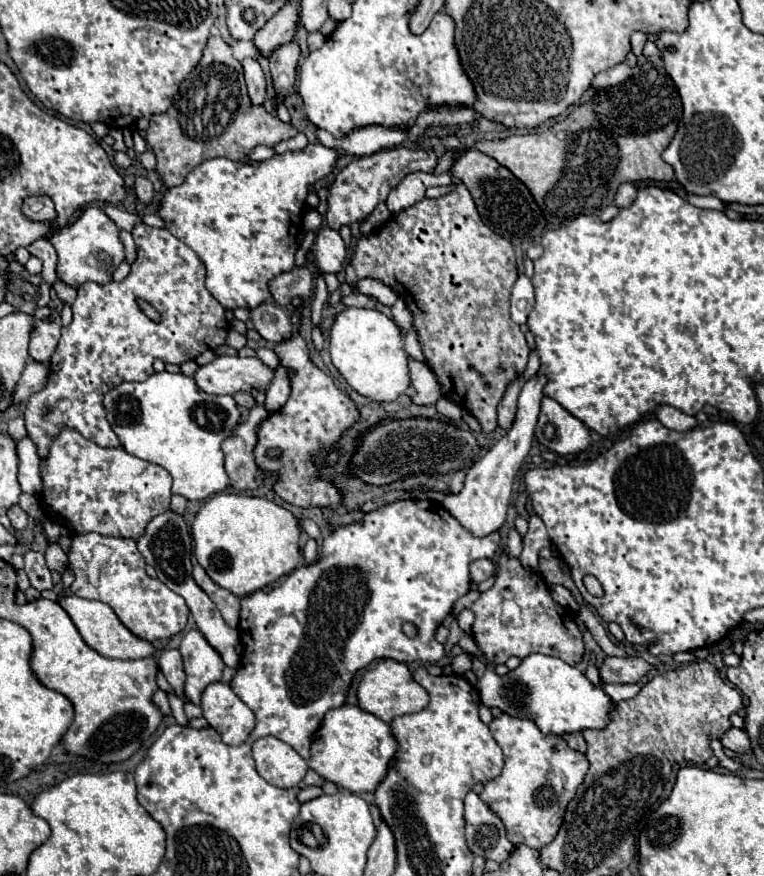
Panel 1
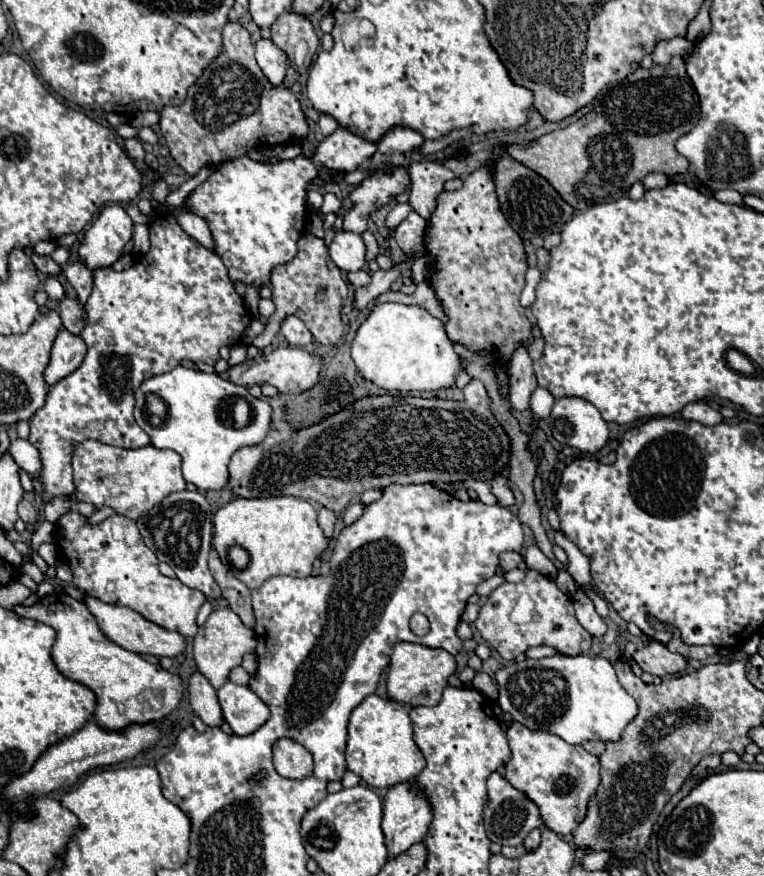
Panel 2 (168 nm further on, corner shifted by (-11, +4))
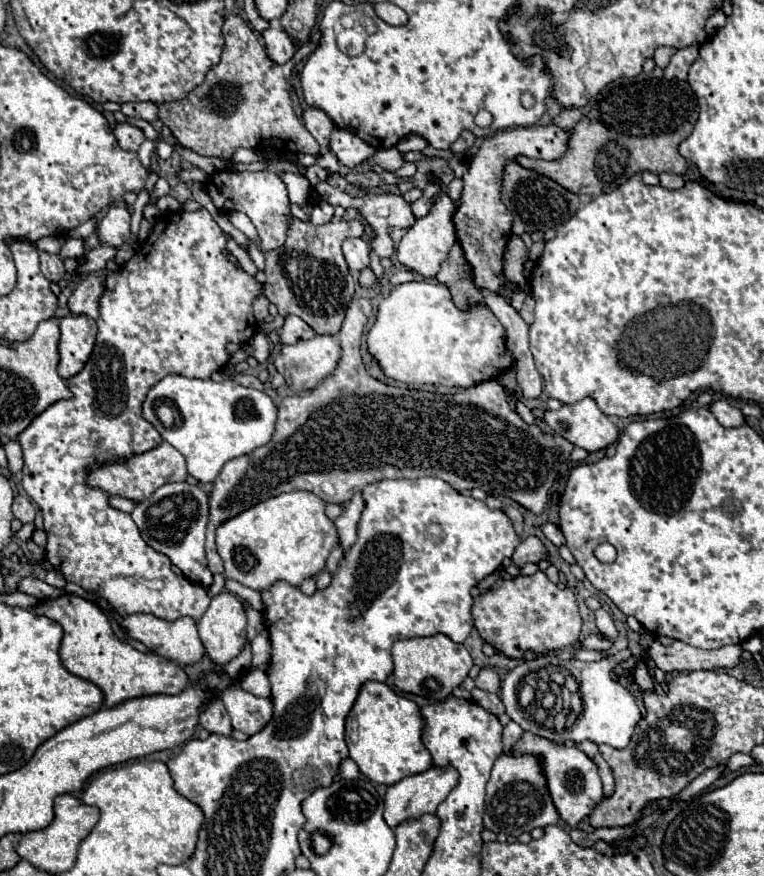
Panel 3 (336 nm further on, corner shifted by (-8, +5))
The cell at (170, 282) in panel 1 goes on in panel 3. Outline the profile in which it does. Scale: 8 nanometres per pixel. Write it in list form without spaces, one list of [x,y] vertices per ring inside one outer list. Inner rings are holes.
[[[204,208],[198,212],[178,210],[158,218],[148,240],[140,246],[140,252],[120,266],[118,272],[106,274],[104,278],[94,350],[86,366],[76,376],[66,380],[68,388],[72,390],[72,398],[48,406],[18,436],[24,452],[22,486],[44,514],[44,530],[48,534],[46,558],[66,576],[68,582],[74,582],[104,598],[120,616],[146,612],[166,622],[174,622],[184,616],[198,622],[210,604],[206,588],[174,574],[170,570],[170,560],[142,540],[130,514],[110,508],[108,494],[88,488],[84,476],[86,466],[94,460],[124,462],[134,454],[134,450],[140,450],[142,454],[162,442],[160,434],[142,418],[144,396],[160,378],[168,374],[210,378],[214,370],[222,370],[228,362],[228,342],[244,344],[256,334],[258,328],[252,314],[252,300],[262,292],[262,284],[228,262],[228,258],[222,254],[224,248],[226,234]]]

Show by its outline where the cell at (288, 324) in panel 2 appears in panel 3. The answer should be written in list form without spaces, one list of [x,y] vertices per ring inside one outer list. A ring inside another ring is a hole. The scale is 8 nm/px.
[[[288,316],[282,330],[280,330],[282,344],[296,344],[300,340],[310,340],[314,336],[316,336],[316,332],[298,316]]]

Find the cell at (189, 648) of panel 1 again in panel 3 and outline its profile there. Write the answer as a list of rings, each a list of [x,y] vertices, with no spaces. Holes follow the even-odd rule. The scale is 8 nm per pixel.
[[[220,592],[218,596],[212,598],[208,610],[204,612],[204,616],[200,618],[200,622],[196,624],[198,626],[198,634],[200,634],[200,640],[206,648],[206,656],[218,664],[218,666],[224,666],[228,664],[232,658],[236,658],[242,648],[248,644],[248,636],[246,636],[246,616],[244,616],[244,606],[242,602],[230,594],[230,592]]]

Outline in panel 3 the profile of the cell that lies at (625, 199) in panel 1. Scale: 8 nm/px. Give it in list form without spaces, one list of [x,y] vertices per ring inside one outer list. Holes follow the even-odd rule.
[[[664,172],[664,174],[660,174],[660,186],[670,188],[670,190],[678,190],[678,188],[684,186],[684,180],[678,174],[666,174]]]

